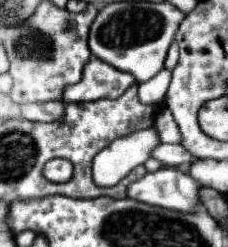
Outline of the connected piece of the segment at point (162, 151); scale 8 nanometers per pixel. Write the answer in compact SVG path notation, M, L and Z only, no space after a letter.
M158 145L152 153L156 159L160 159L164 165L178 167L178 165L192 165L198 161L194 155L190 155L182 145Z

